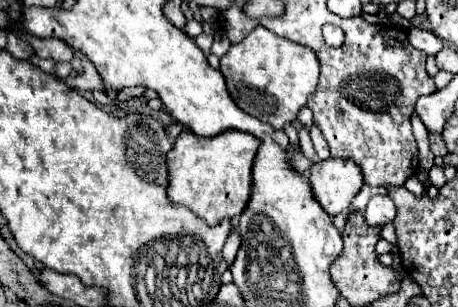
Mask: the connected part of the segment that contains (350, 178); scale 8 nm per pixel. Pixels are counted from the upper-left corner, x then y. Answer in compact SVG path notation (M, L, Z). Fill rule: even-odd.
M322 160L310 168L310 186L320 206L334 218L348 210L352 198L360 192L364 180L352 160Z

